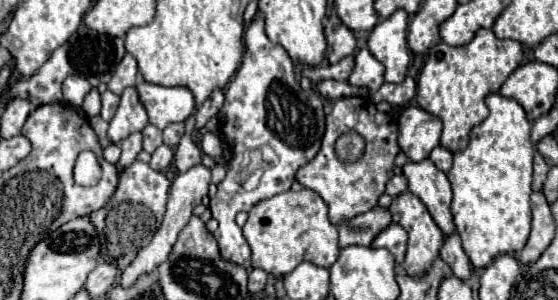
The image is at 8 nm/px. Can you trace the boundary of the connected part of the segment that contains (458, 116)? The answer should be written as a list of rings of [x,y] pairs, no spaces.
[[[481,28],[475,38],[465,46],[449,46],[445,42],[435,44],[427,56],[425,66],[417,78],[417,104],[439,116],[443,122],[441,146],[451,152],[459,152],[469,142],[469,132],[487,114],[485,96],[497,92],[509,74],[521,64],[523,48],[517,40],[499,40],[491,30]]]

